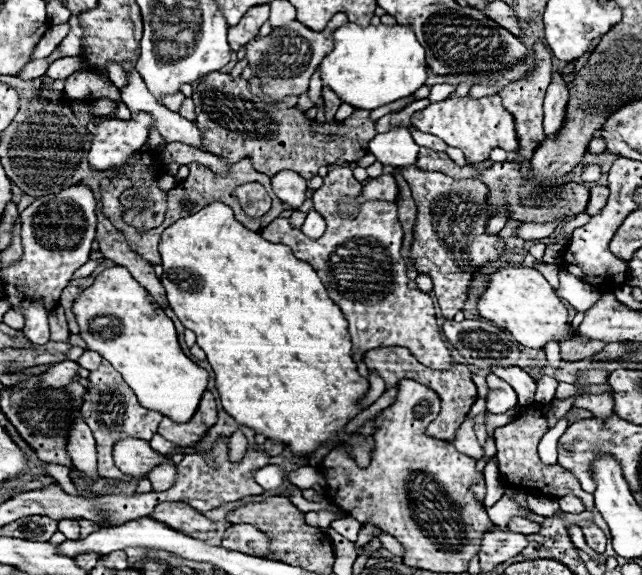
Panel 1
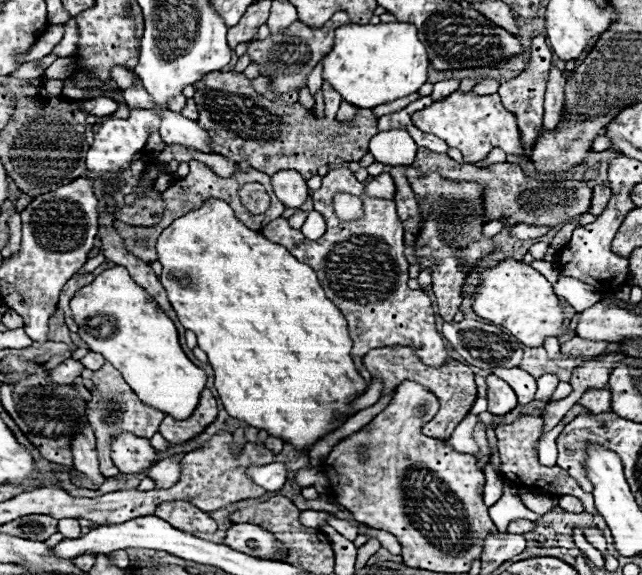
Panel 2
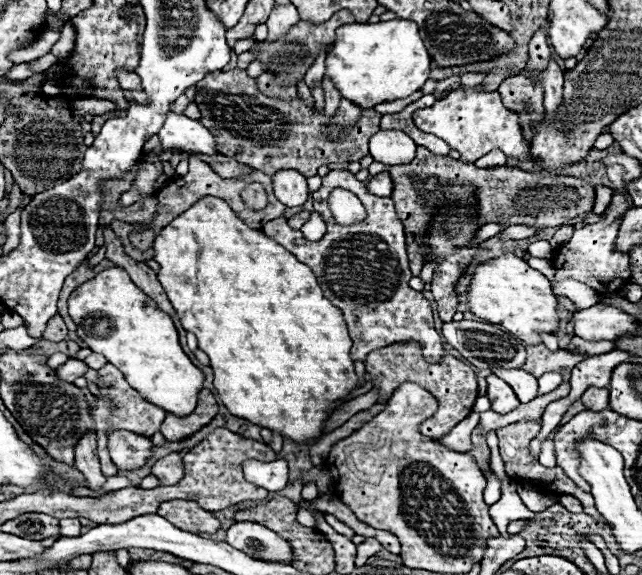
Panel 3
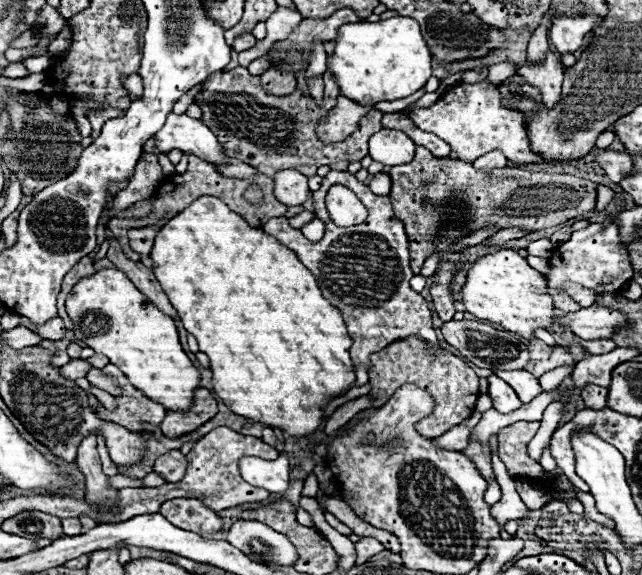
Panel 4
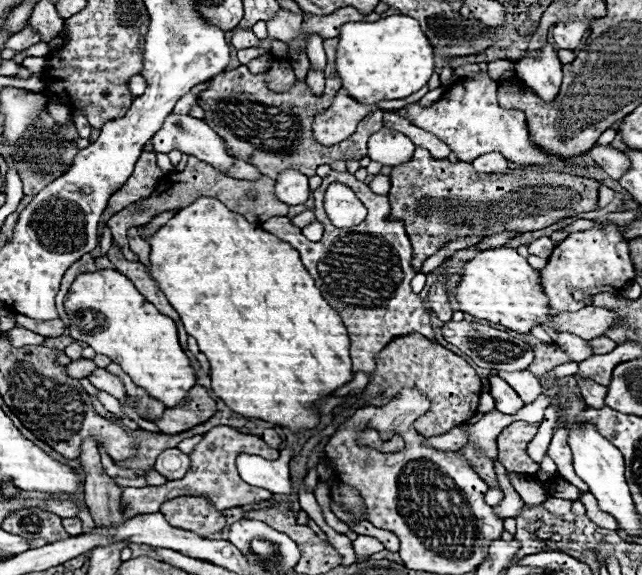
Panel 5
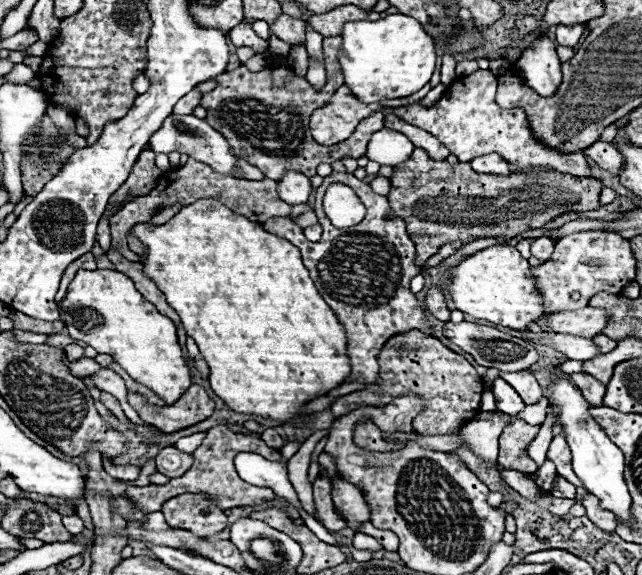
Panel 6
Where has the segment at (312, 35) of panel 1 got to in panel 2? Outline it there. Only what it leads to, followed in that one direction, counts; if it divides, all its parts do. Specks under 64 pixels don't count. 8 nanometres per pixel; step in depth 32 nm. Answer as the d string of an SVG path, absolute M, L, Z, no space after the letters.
M336 12L322 28L310 28L304 22L294 22L290 28L272 34L264 40L252 40L248 44L248 56L254 64L260 66L260 74L268 76L268 78L282 78L282 84L278 84L278 88L272 88L272 92L278 94L286 94L286 92L300 92L300 88L306 86L308 74L312 72L312 68L332 50L334 44L334 30L348 24L350 18L346 12Z

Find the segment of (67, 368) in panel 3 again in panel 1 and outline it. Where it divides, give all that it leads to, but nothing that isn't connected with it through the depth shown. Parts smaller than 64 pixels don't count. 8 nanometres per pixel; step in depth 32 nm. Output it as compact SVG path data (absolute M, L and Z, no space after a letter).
M64 360L60 364L54 364L50 366L42 376L40 376L40 386L42 388L60 388L60 386L66 386L70 384L74 378L76 378L76 372L78 372L78 364L72 362L72 360Z

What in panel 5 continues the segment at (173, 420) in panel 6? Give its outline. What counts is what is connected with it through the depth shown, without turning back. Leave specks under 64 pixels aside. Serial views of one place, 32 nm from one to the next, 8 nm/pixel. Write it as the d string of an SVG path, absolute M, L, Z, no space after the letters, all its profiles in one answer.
M194 386L190 390L188 402L178 408L166 408L156 426L162 430L162 434L174 436L192 430L194 426L210 420L214 414L216 402L208 396L208 390L204 386Z

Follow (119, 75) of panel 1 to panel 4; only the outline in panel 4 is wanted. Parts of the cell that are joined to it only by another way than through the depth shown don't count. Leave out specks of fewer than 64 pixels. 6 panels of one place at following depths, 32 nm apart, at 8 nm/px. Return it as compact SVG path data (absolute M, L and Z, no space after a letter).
M130 74L130 76L124 76L122 78L124 82L124 88L132 94L142 94L142 78L138 74Z

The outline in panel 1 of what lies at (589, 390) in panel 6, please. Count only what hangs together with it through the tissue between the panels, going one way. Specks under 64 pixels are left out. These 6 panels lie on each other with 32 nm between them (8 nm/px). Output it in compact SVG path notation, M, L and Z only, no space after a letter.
M584 394L578 396L574 400L574 408L584 408L592 414L596 414L596 418L610 418L614 414L614 402L608 394L596 396L596 394Z

